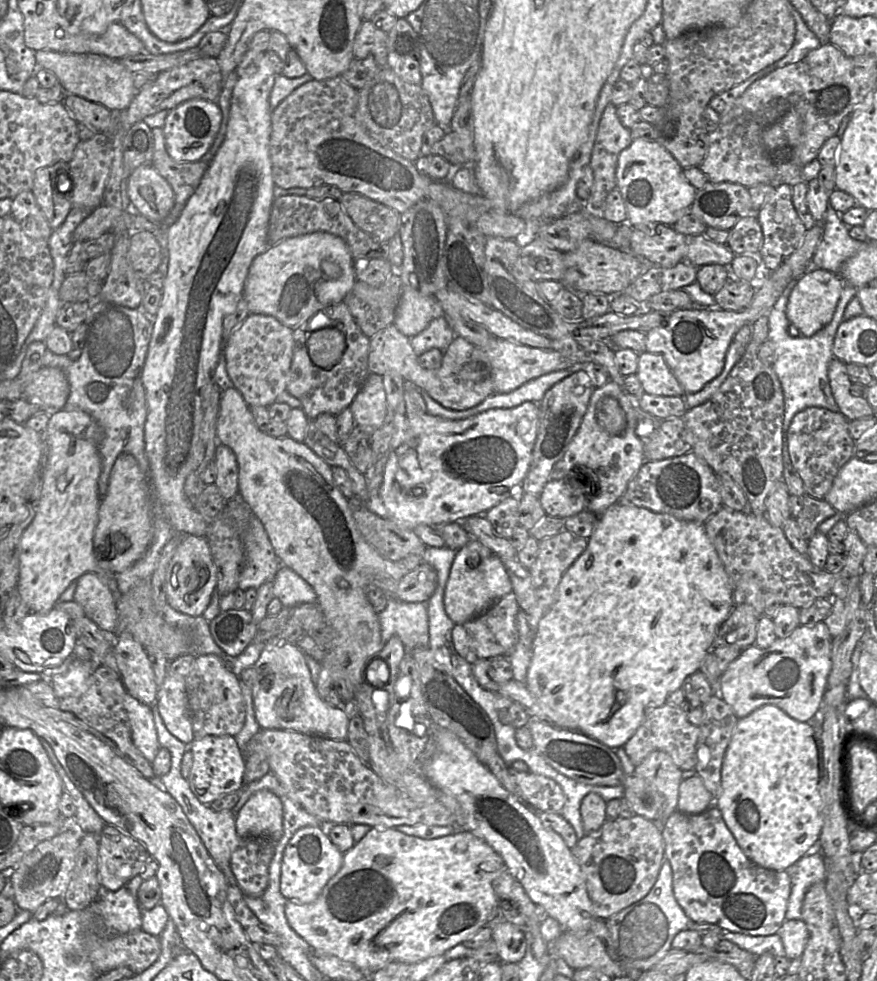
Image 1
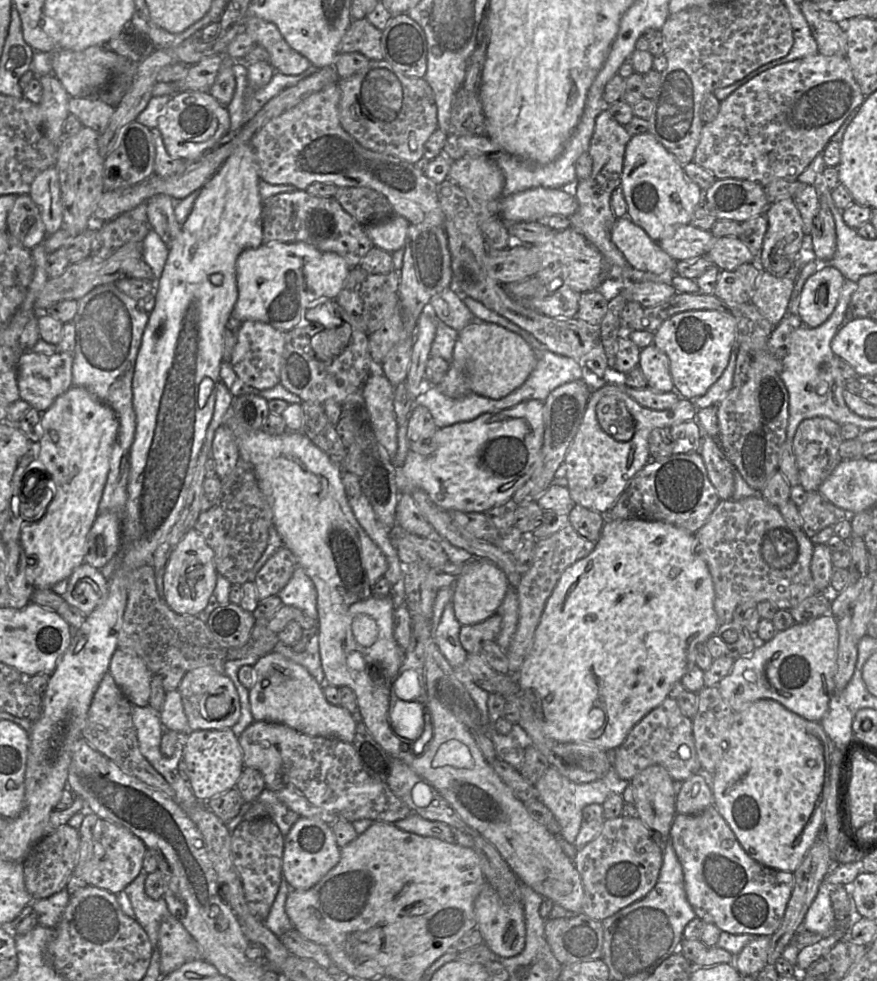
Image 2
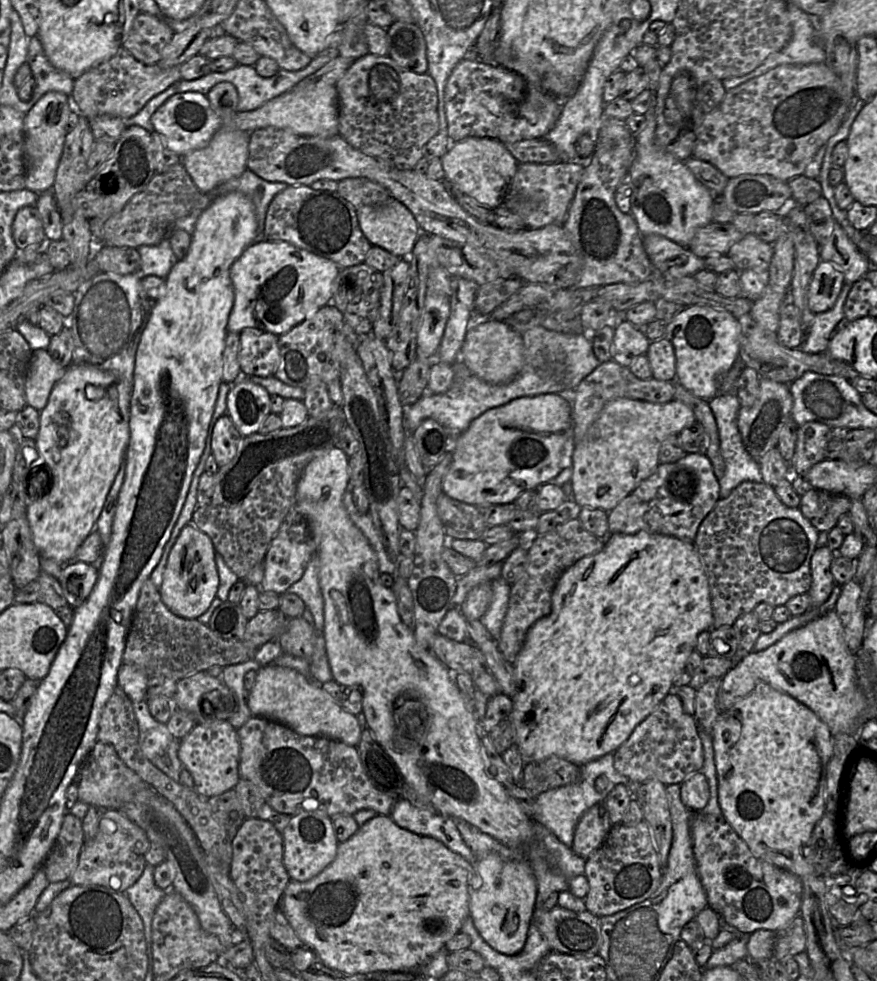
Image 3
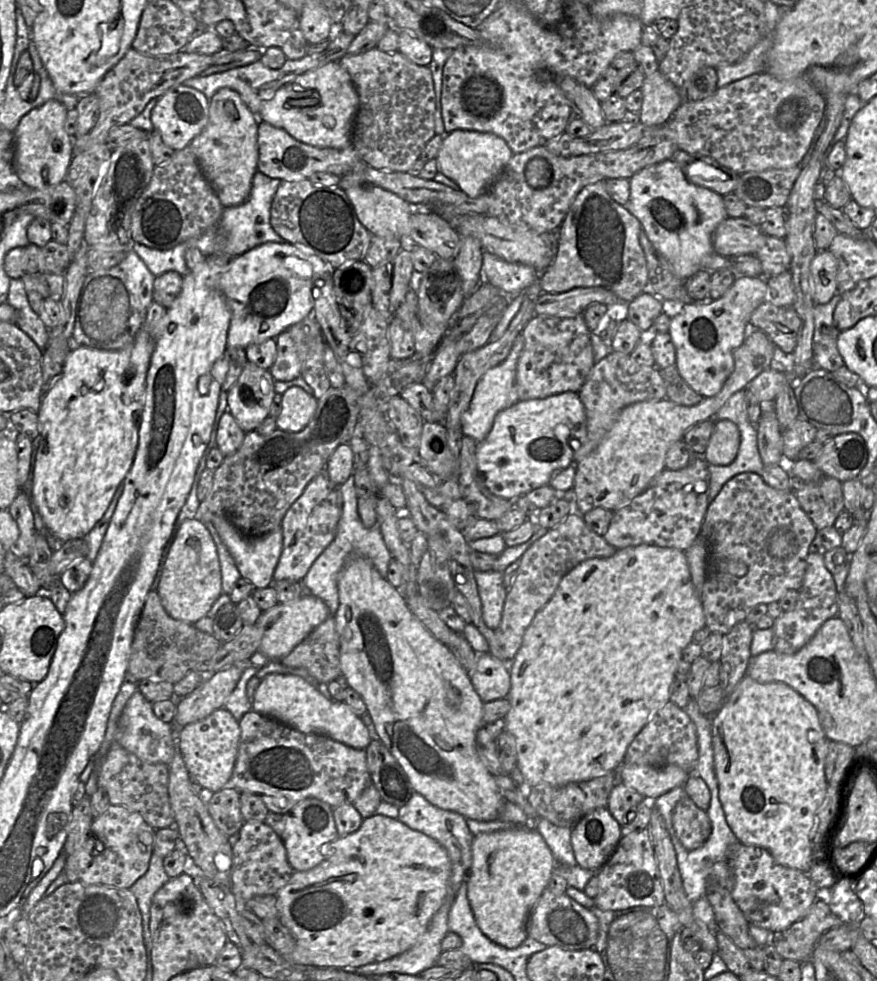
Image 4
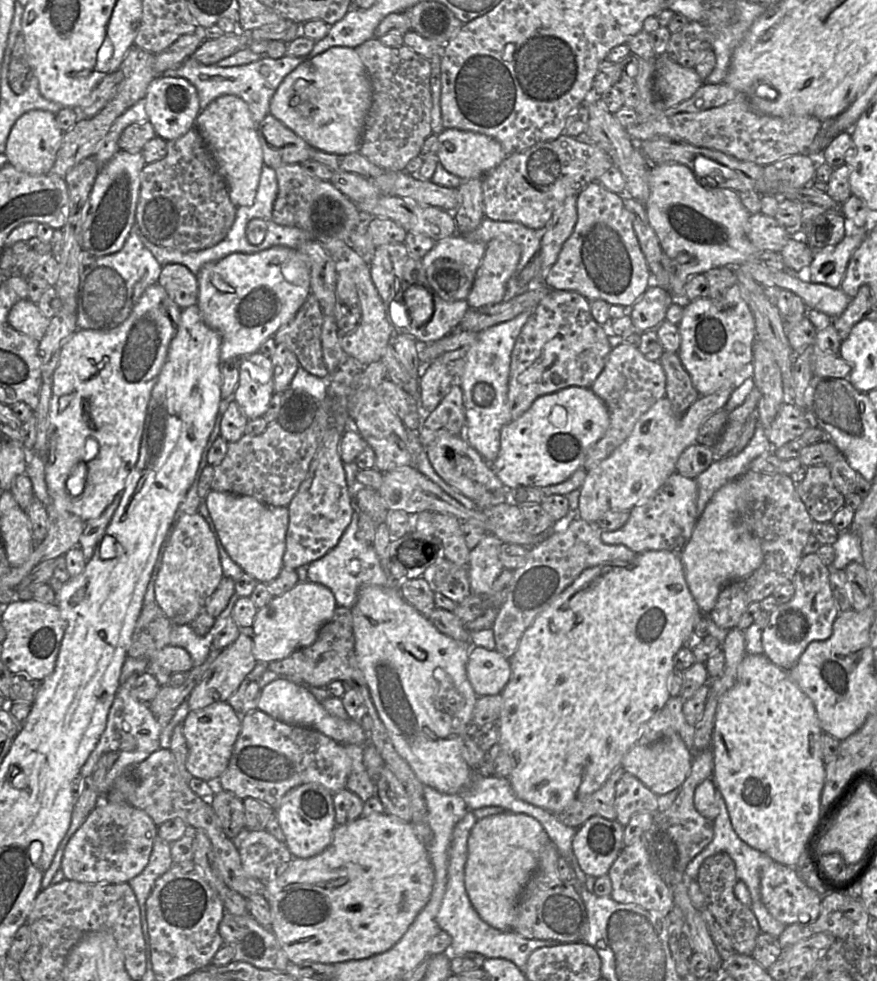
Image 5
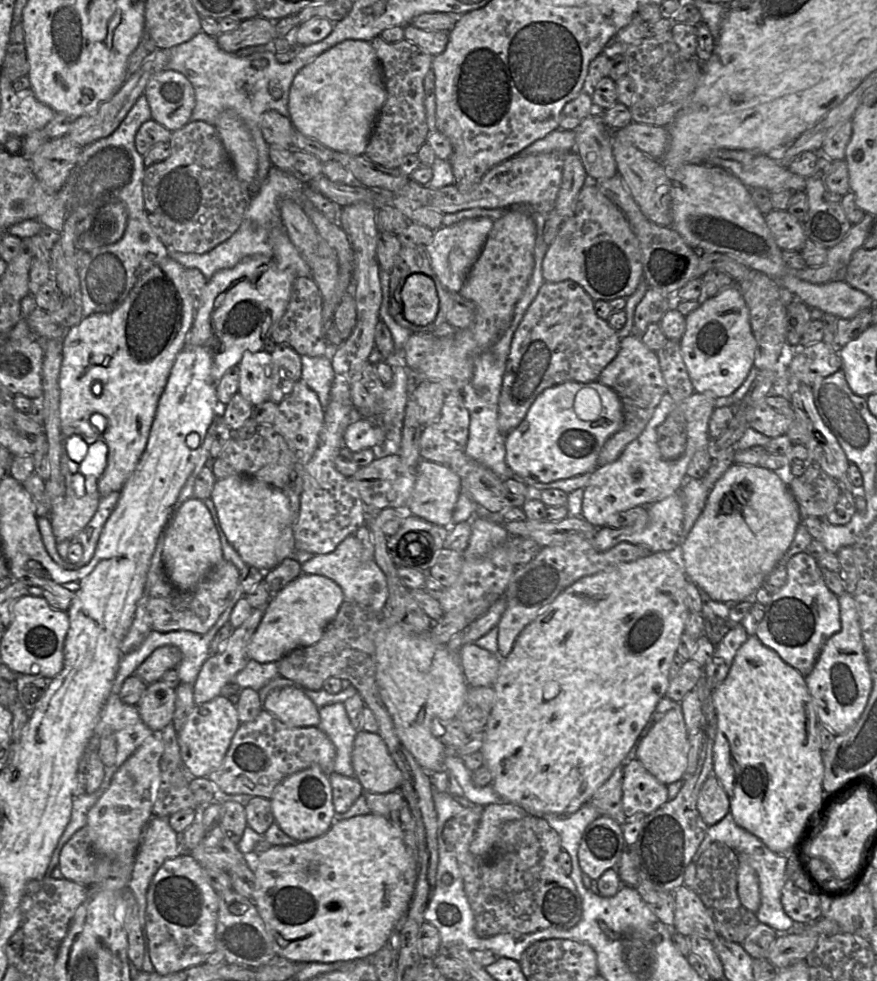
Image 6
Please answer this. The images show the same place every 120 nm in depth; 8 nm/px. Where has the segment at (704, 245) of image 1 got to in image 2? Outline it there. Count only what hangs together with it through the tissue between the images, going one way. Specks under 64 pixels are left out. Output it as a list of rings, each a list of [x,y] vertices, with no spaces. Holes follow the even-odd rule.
[[[724,236],[715,237],[705,255],[720,270],[736,271],[741,264],[757,263],[758,254],[753,253],[738,236]]]

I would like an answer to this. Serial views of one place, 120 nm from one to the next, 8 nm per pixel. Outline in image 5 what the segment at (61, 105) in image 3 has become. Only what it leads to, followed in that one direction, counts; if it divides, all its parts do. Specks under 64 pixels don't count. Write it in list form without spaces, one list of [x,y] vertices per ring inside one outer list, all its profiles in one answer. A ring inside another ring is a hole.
[[[44,110],[24,113],[13,125],[6,143],[5,155],[8,163],[31,175],[49,174],[61,146],[63,134],[53,113]]]

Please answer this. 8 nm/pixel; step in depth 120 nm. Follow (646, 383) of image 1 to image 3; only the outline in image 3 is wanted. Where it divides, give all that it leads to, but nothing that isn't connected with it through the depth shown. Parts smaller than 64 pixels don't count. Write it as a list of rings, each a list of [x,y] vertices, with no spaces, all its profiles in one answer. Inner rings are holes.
[[[662,337],[651,341],[645,354],[653,378],[663,381],[675,379],[675,353],[669,340]]]

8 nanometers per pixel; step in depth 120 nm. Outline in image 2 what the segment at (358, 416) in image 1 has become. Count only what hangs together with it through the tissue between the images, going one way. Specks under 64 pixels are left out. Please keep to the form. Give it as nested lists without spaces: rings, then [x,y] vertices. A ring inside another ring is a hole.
[[[372,372],[360,390],[376,439],[393,459],[398,447],[398,424],[393,410],[394,387],[383,373]]]

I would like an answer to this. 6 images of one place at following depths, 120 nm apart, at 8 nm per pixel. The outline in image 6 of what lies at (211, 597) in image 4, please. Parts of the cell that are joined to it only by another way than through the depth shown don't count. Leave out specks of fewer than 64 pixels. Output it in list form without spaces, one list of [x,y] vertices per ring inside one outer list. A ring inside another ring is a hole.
[[[188,499],[175,511],[165,530],[162,563],[167,579],[179,590],[190,590],[222,561],[221,541],[209,509],[203,500]]]

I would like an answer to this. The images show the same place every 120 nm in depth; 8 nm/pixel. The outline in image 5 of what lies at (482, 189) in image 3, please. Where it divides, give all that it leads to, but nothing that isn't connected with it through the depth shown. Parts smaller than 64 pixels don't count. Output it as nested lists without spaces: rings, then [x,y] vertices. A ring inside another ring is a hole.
[[[448,128],[437,136],[438,161],[448,172],[461,180],[483,178],[507,157],[497,140],[478,132]]]

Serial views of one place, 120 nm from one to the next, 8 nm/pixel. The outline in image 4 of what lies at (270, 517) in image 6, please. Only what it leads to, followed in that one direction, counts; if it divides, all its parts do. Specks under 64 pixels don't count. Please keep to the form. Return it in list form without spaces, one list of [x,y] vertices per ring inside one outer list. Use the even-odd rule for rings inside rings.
[[[215,517],[212,523],[233,557],[241,577],[252,583],[255,589],[262,589],[272,585],[274,582],[274,571],[283,548],[281,527],[260,537],[249,537],[243,535],[225,517]]]

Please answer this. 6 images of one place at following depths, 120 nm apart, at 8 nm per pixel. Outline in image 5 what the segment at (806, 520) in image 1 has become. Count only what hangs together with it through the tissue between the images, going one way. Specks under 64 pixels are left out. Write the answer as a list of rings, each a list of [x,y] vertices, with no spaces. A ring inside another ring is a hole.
[[[828,466],[807,467],[804,479],[796,484],[796,491],[815,522],[831,522],[836,512],[845,505],[844,496],[835,487]]]

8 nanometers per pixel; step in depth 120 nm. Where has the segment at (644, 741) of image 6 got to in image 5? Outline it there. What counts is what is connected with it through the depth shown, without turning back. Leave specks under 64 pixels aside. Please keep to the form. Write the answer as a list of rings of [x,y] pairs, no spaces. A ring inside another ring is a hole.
[[[673,733],[650,745],[634,744],[624,756],[621,766],[659,796],[682,786],[690,773],[693,757],[680,735]]]

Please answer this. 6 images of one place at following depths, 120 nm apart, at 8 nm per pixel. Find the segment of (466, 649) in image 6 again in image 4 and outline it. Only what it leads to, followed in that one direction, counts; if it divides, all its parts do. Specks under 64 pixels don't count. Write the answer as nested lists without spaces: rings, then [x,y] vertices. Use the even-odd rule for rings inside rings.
[[[489,653],[477,657],[473,671],[468,674],[483,703],[507,698],[510,691],[509,663]]]

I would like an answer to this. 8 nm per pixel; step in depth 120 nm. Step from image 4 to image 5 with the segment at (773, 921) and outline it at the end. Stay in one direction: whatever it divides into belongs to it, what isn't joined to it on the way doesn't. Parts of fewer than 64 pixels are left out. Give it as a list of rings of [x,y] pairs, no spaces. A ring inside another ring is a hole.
[[[775,861],[765,865],[761,871],[760,893],[761,901],[771,916],[785,925],[812,923],[820,915],[822,896],[808,887],[793,867]]]

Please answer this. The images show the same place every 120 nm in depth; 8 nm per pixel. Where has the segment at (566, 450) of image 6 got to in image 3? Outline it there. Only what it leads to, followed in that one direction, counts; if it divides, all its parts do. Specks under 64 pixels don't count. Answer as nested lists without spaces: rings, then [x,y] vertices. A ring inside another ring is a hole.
[[[558,393],[520,397],[492,408],[452,441],[452,462],[442,492],[475,506],[514,503],[522,492],[537,490],[559,474],[563,448],[571,438],[571,403]]]

